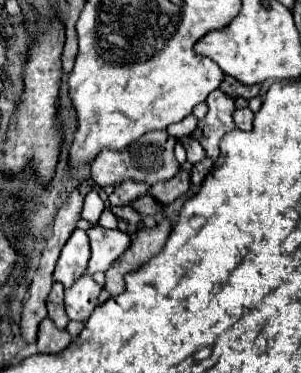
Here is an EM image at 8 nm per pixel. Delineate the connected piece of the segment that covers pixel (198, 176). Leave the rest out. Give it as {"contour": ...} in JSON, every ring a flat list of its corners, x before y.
{"contour":[[206,157,206,159,202,159,200,163,196,163,194,167,192,167,192,171,190,171,190,175,192,175,192,185,196,185,196,187,200,187,202,185,202,181,204,181,204,177,208,175,208,171,212,169,212,161]]}

